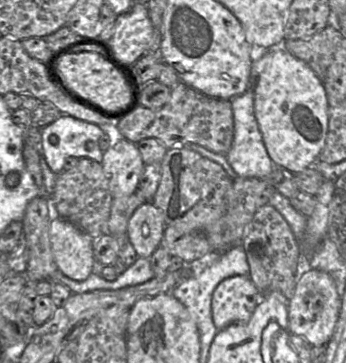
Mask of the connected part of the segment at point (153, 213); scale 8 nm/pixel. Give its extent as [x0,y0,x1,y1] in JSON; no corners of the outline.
[126,202,163,258]

